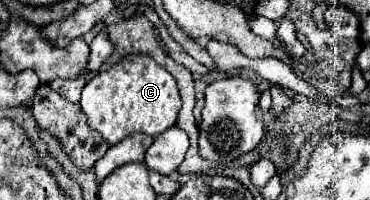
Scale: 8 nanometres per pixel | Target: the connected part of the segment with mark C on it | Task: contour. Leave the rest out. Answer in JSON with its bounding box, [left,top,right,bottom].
[79,55,181,145]

